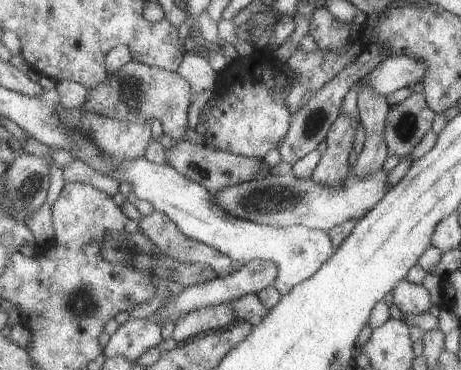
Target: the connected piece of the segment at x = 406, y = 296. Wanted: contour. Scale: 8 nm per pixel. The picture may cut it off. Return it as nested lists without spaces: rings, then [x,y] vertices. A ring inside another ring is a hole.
[[[403,280],[394,291],[395,304],[405,315],[436,311],[431,292],[423,285]]]

